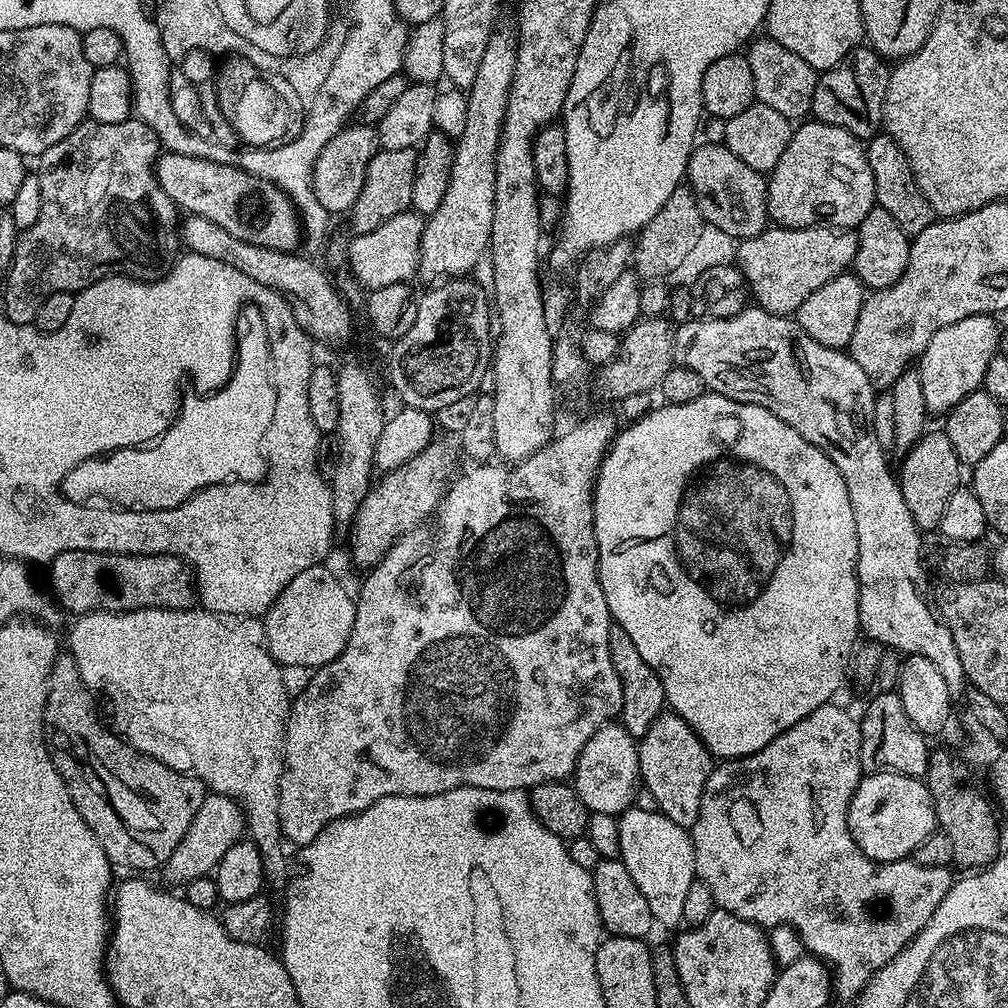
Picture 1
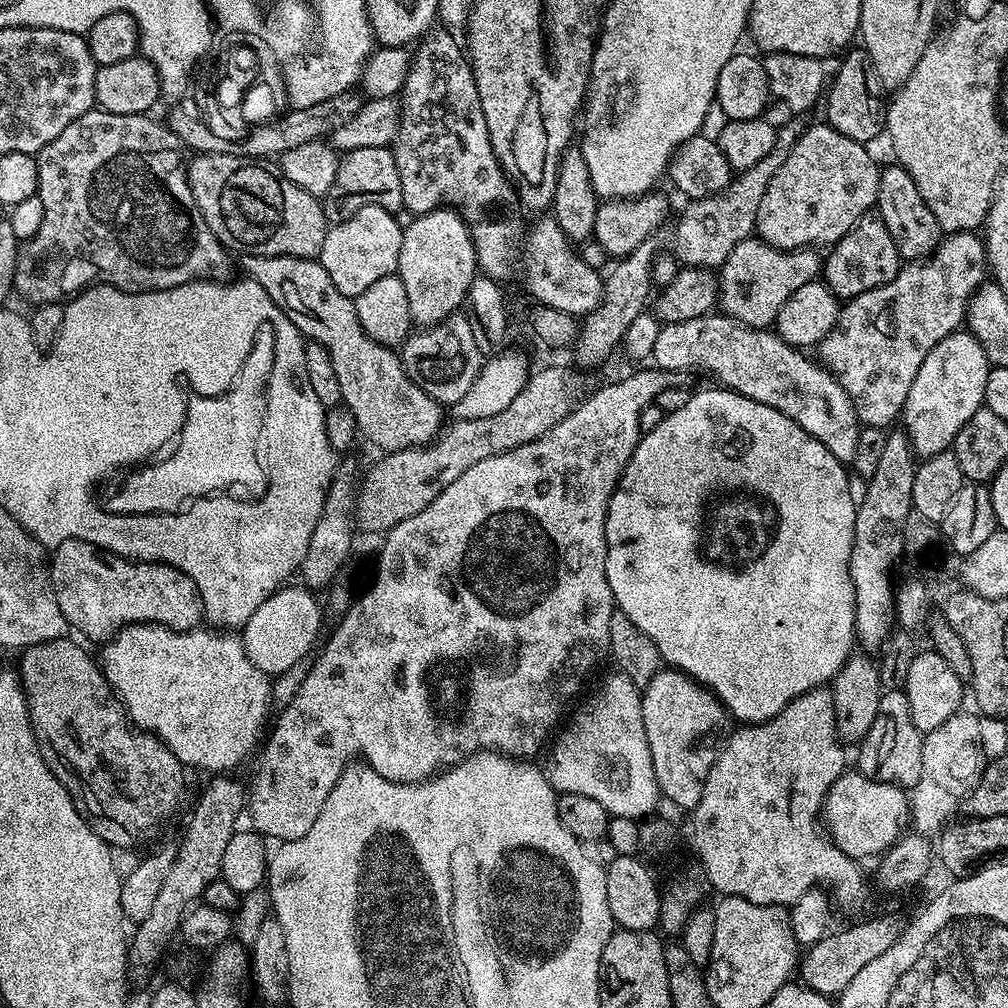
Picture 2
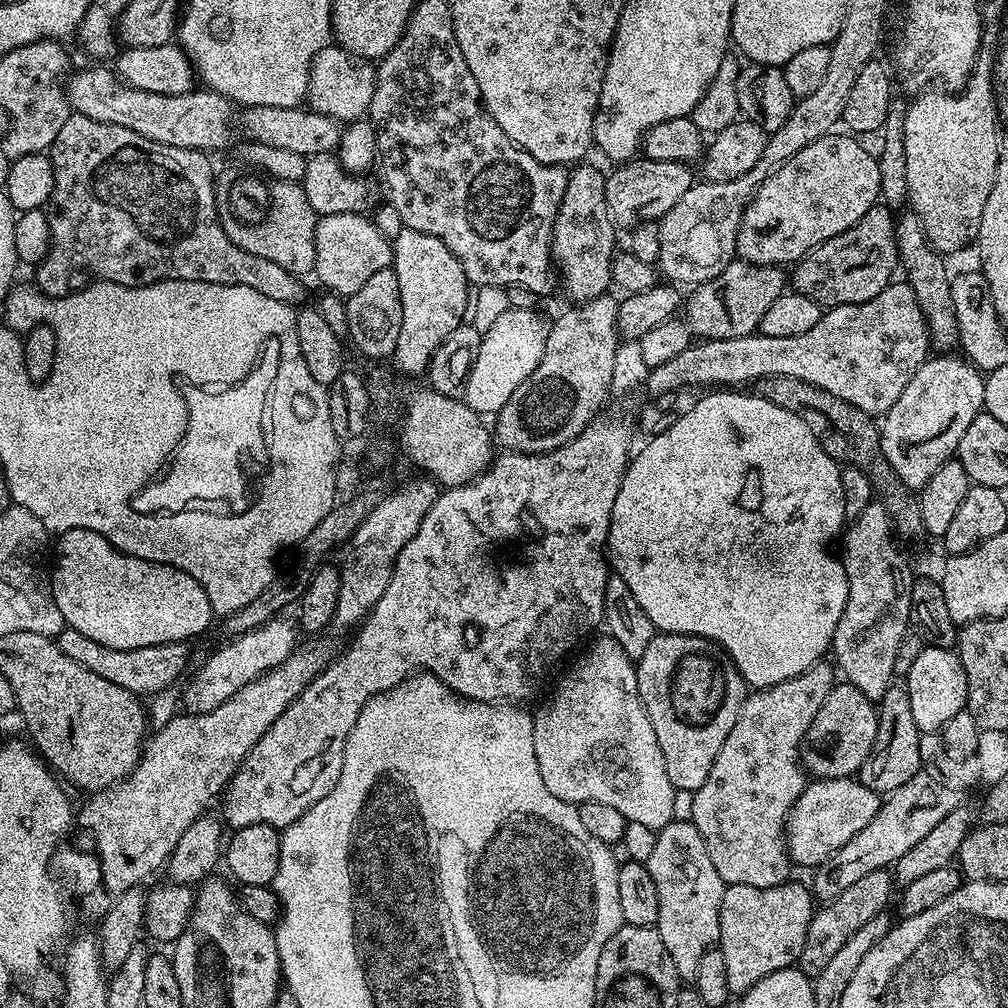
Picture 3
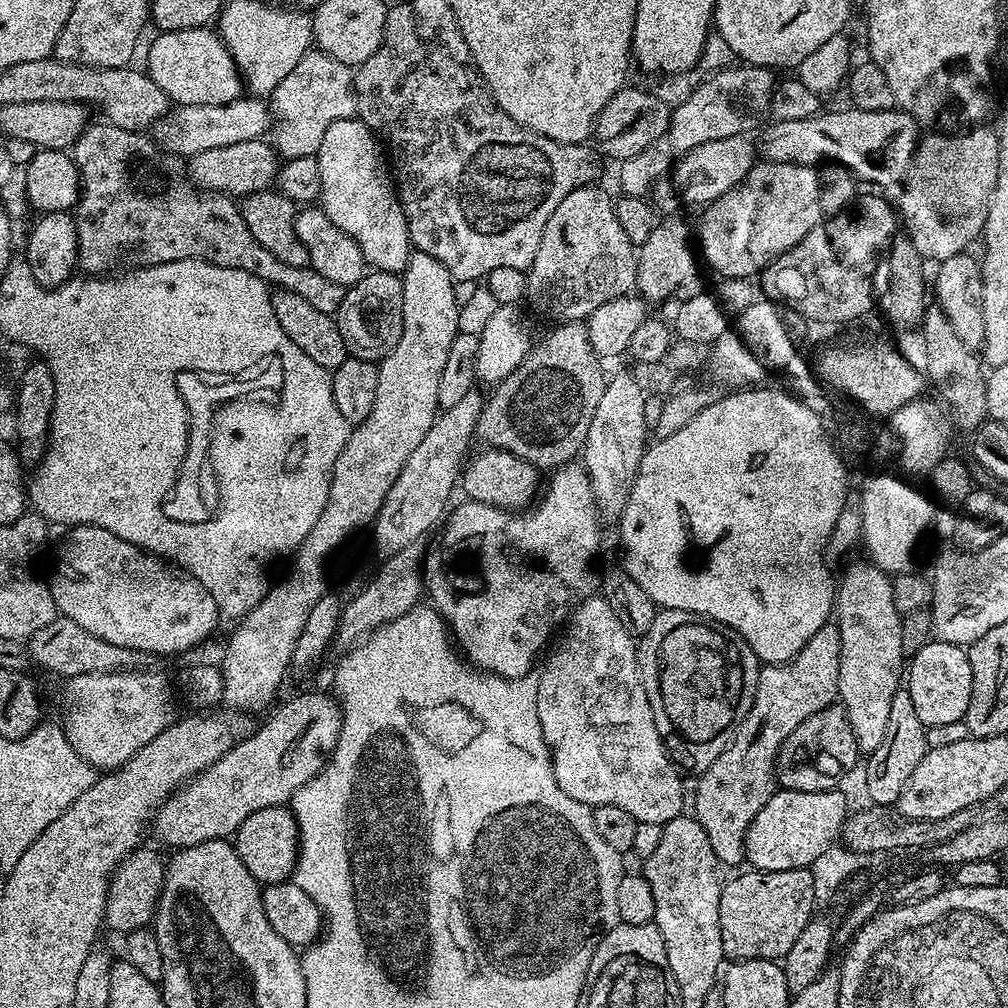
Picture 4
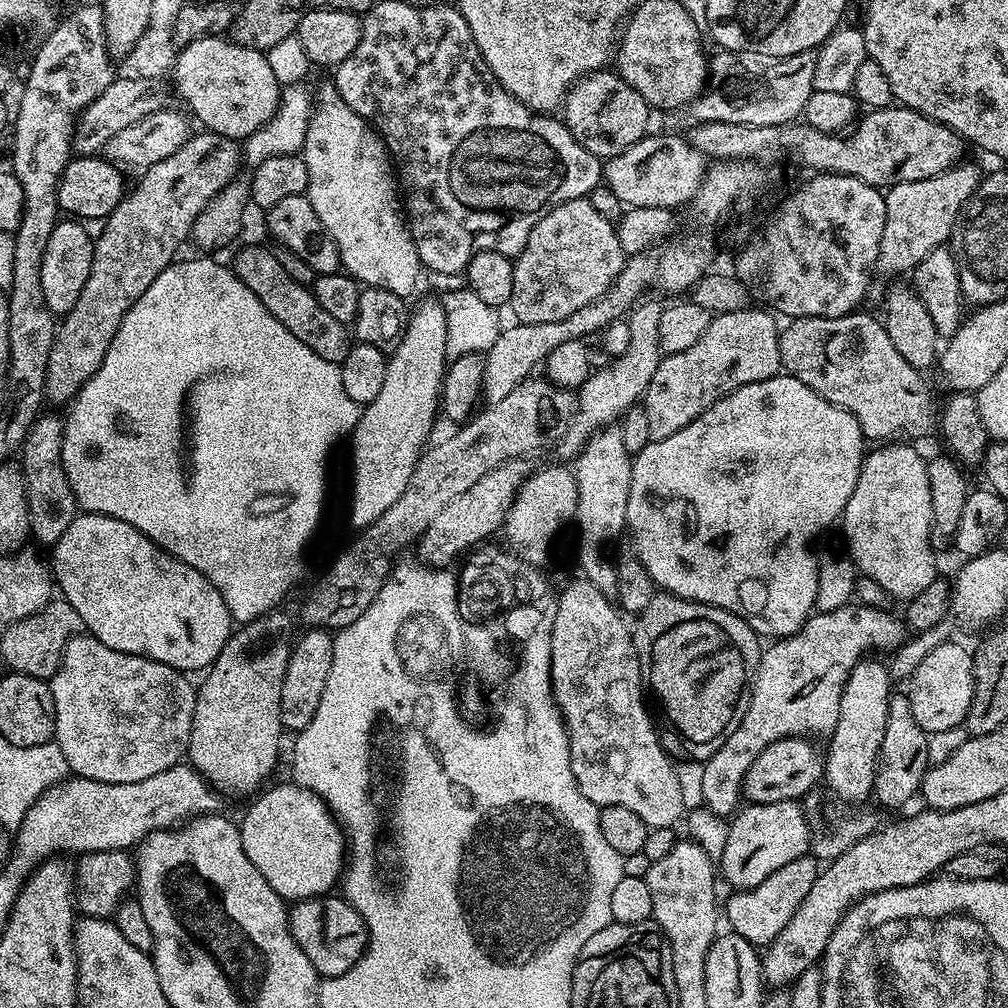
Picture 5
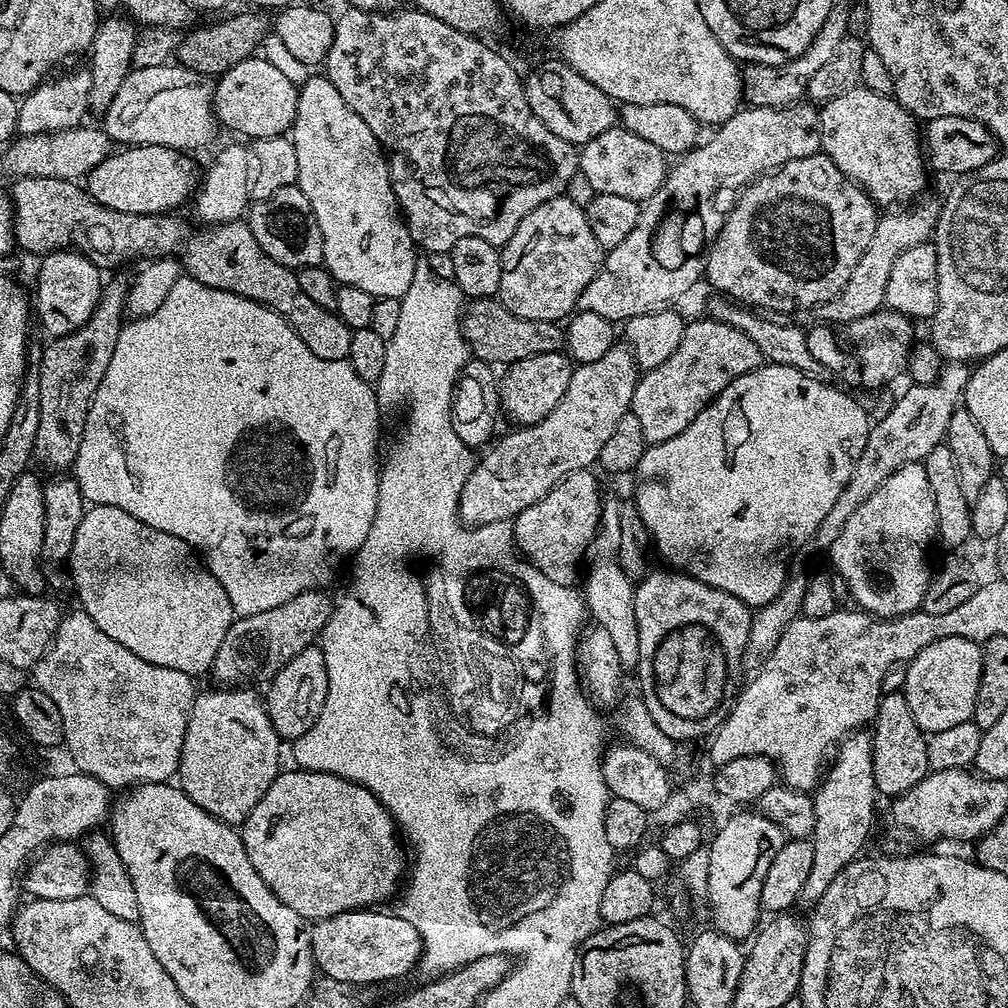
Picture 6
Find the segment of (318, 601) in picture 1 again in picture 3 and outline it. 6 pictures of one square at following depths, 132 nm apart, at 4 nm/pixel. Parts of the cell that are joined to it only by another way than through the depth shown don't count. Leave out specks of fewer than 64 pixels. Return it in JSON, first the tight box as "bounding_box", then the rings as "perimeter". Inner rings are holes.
{"bounding_box":[184,618,298,713],"perimeter":[[[288,618],[268,620],[261,626],[250,630],[246,634],[229,639],[228,644],[221,646],[217,652],[212,652],[204,660],[204,665],[187,677],[188,685],[184,688],[185,713],[201,713],[214,710],[220,703],[230,699],[236,691],[247,683],[259,678],[264,673],[278,666],[291,652],[298,647],[296,632],[298,628]]]}

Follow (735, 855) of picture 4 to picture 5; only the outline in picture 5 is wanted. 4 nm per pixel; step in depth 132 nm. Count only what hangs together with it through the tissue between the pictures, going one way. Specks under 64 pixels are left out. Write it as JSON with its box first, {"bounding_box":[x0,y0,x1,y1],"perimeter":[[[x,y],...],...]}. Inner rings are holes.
{"bounding_box":[703,602,905,817],"perimeter":[[[855,602],[838,610],[816,612],[793,636],[777,639],[761,651],[740,719],[724,737],[719,750],[703,761],[705,809],[709,808],[716,816],[731,817],[742,800],[743,776],[771,743],[788,737],[817,738],[823,732],[832,733],[838,722],[842,690],[857,662],[875,653],[872,652],[875,648],[895,650],[905,643],[905,621],[890,613]]]}

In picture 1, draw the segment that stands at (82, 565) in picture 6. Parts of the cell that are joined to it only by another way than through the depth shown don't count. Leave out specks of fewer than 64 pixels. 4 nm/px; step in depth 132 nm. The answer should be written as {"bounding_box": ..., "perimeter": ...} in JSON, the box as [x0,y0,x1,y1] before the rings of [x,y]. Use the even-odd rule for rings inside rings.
{"bounding_box":[52,552,197,612],"perimeter":[[[63,552],[52,559],[52,588],[68,612],[129,612],[135,608],[190,608],[197,603],[196,578],[179,556],[135,556],[121,552]]]}

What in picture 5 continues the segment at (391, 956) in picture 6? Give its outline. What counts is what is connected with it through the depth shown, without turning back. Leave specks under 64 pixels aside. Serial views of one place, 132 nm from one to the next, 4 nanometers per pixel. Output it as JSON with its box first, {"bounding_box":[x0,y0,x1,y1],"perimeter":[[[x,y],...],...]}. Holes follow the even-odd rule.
{"bounding_box":[288,894,368,978],"perimeter":[[[340,894],[311,896],[295,901],[288,914],[288,925],[302,954],[310,958],[314,970],[324,978],[350,970],[350,966],[358,962],[358,958],[368,946],[368,928],[364,925],[364,919]]]}

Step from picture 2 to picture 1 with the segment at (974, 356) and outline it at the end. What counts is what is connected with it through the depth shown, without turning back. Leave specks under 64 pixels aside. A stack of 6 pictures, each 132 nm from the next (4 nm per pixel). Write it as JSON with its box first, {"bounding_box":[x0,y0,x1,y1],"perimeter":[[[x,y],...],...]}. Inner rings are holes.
{"bounding_box":[918,314,1000,414],"perimeter":[[[974,314],[970,318],[962,318],[958,322],[950,322],[950,326],[942,326],[934,338],[920,355],[918,371],[922,378],[922,395],[926,397],[929,413],[947,414],[966,394],[981,391],[986,366],[990,366],[990,358],[998,354],[996,348],[1000,344],[1000,328],[996,325],[997,317],[989,314]]]}

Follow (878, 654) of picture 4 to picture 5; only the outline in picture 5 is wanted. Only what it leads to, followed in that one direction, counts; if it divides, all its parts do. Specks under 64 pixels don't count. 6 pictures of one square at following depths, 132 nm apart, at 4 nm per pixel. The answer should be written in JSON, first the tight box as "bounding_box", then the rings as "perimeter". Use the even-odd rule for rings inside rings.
{"bounding_box":[823,658,894,804],"perimeter":[[[865,658],[859,660],[854,666],[854,670],[848,676],[846,686],[842,690],[842,702],[838,706],[838,722],[834,730],[830,733],[832,740],[826,747],[824,756],[823,779],[827,783],[827,789],[836,796],[837,799],[847,803],[860,804],[868,797],[871,797],[875,789],[876,782],[876,757],[880,754],[882,738],[886,734],[886,718],[888,717],[888,700],[894,695],[894,684],[890,679],[887,663],[882,659]]]}

